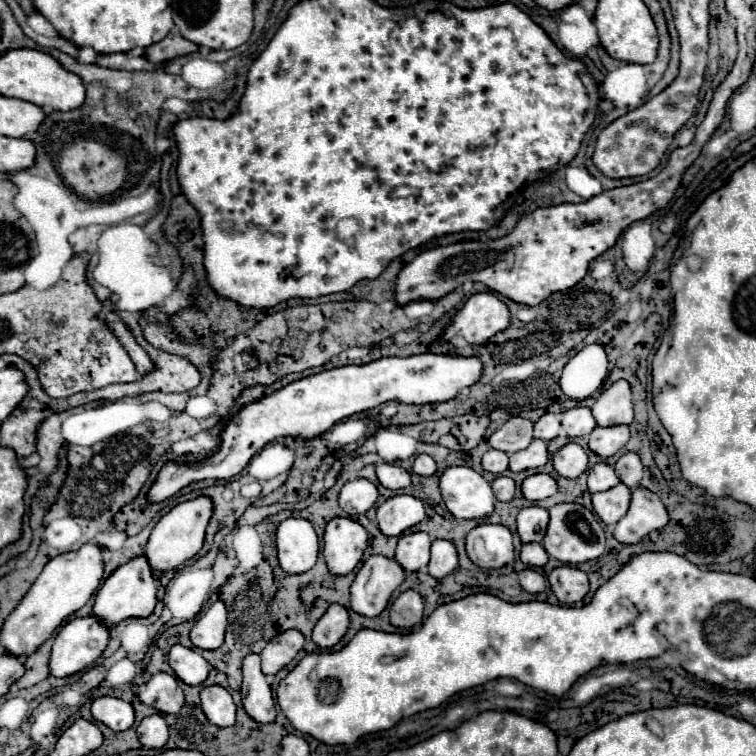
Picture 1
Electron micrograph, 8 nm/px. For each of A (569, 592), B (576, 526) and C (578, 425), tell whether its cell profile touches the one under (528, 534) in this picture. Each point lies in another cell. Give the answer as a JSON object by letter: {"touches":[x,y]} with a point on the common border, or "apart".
{"A":"apart","B":{"touches":[547,525]},"C":"apart"}

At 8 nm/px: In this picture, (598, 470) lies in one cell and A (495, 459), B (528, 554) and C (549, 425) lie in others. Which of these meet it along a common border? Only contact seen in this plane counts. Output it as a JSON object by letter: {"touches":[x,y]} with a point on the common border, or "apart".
{"A":"apart","B":"apart","C":"apart"}

